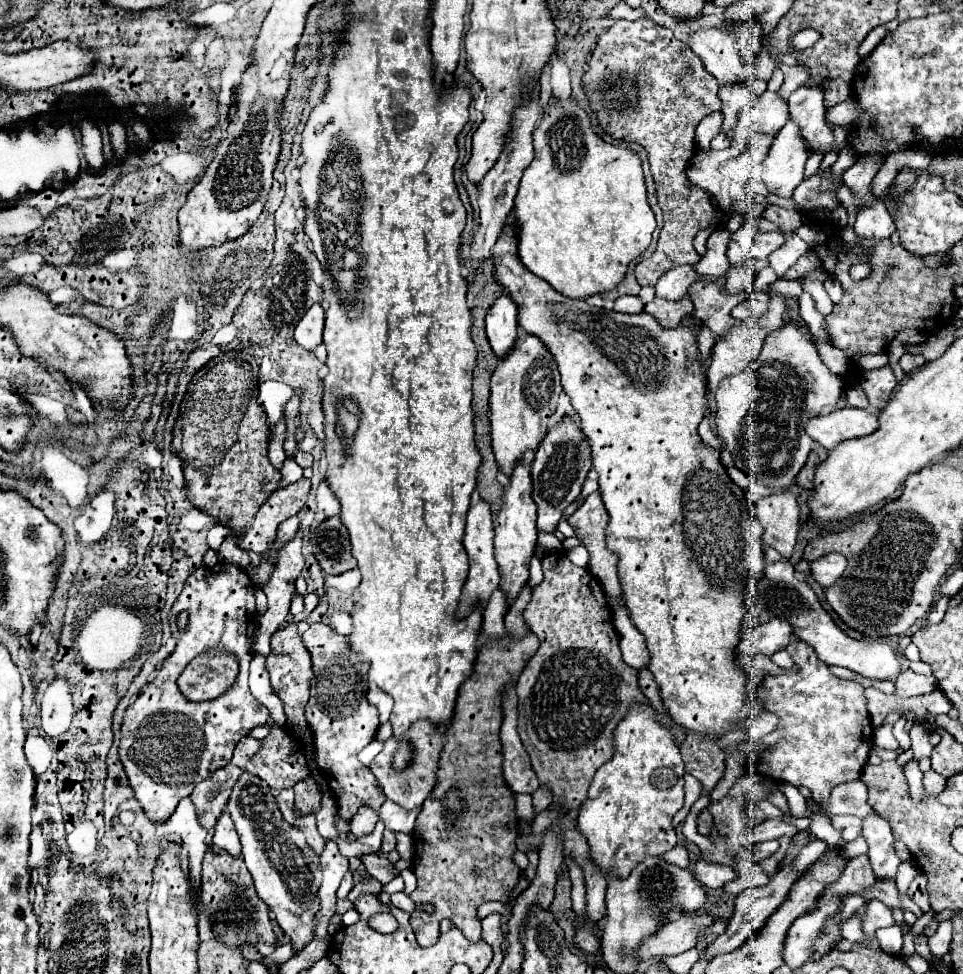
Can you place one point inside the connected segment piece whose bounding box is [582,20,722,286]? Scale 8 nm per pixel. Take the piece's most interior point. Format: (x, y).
(644, 86)

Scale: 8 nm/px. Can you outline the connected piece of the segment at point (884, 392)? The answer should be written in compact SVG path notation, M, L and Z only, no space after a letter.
M884 366L884 368L878 368L878 370L864 372L860 386L864 388L864 392L868 396L870 408L880 412L886 406L892 390L896 386L896 378L894 378L890 366Z

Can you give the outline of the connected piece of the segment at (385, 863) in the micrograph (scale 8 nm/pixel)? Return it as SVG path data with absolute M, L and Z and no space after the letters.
M368 854L368 856L362 858L362 862L364 862L364 866L368 868L368 872L370 872L378 882L382 882L382 884L388 884L390 880L394 880L396 876L400 876L400 870L396 870L394 864L392 864L386 856L380 858L380 856L376 856L376 854Z

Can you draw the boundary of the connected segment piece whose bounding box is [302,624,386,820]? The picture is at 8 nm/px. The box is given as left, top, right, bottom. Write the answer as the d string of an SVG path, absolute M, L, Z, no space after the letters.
M312 624L304 632L302 640L306 650L312 654L314 672L310 700L306 704L306 720L314 732L316 764L338 802L338 816L350 820L362 806L370 806L378 812L386 796L382 796L372 770L358 762L358 752L374 740L380 726L378 710L366 700L370 664L364 664L358 654L350 650L346 636L336 634L326 624Z

